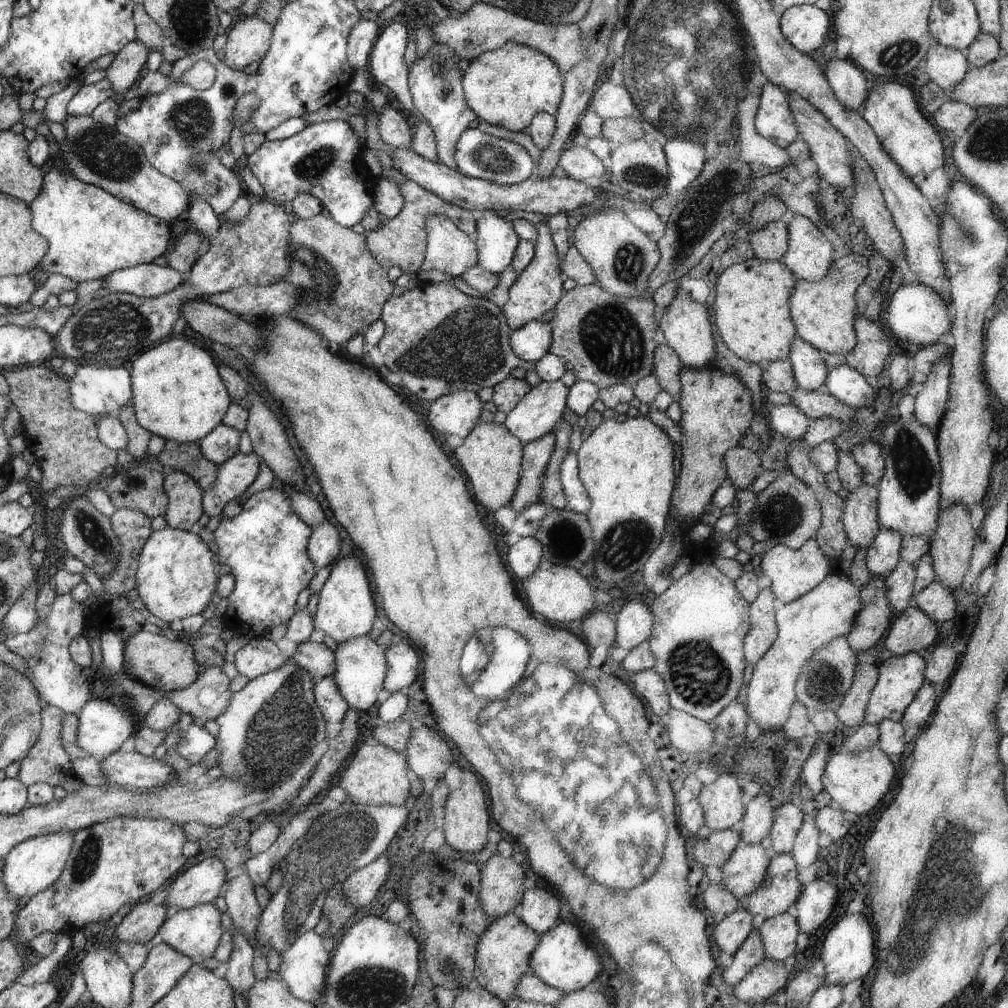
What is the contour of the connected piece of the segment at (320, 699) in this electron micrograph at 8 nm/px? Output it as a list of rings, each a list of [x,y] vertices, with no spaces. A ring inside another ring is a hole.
[[[333,676],[321,678],[313,686],[313,694],[315,694],[317,708],[321,708],[321,712],[325,714],[325,722],[329,722],[329,724],[341,724],[343,722],[343,714],[347,712],[349,704],[341,696],[341,692],[339,692],[337,682],[333,680]]]

